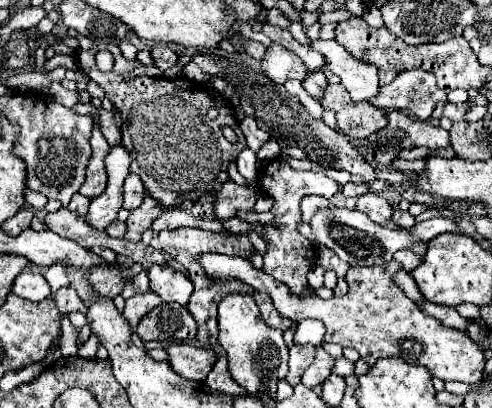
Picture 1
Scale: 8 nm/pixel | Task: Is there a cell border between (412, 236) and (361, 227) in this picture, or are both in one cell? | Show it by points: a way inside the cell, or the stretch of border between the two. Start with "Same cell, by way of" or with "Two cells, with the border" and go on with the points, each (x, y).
Same cell, by way of (379, 231)

